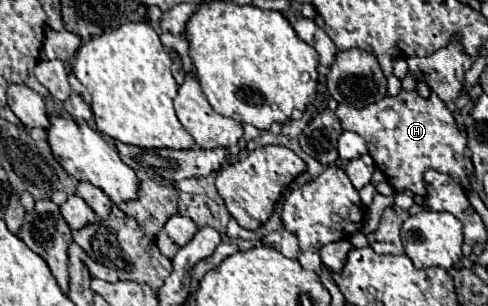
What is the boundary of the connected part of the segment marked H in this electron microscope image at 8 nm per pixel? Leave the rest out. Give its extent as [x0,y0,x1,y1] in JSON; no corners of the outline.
[335,90,469,196]

